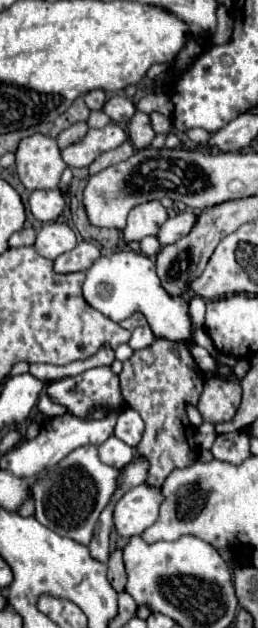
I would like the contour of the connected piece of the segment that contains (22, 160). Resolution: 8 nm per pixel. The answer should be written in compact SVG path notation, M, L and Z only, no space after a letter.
M32 135L20 141L16 151L18 177L26 189L58 189L60 175L66 169L60 149L46 135Z

